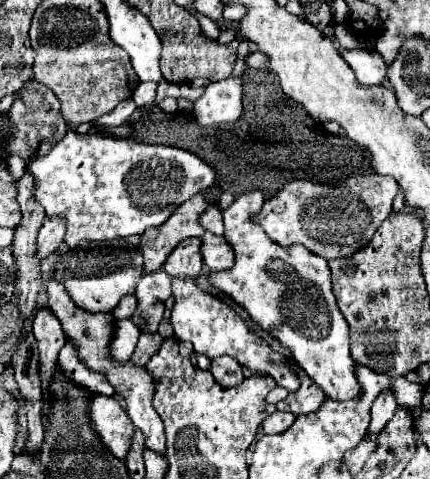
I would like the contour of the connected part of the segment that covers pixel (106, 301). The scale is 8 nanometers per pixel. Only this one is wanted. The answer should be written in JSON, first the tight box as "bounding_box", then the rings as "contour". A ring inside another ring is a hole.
{"bounding_box":[52,237,144,313],"contour":[[[116,237],[110,241],[82,243],[78,249],[68,249],[56,259],[52,275],[56,281],[62,281],[62,285],[66,285],[66,291],[78,307],[90,313],[100,313],[112,311],[122,297],[136,291],[136,285],[144,275],[144,263],[138,245]]]}

